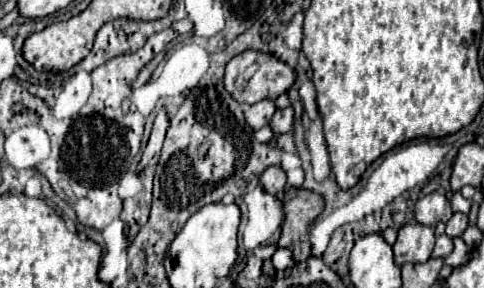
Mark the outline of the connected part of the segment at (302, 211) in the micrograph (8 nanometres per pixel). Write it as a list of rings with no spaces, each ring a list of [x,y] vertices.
[[[301,187],[289,189],[283,193],[283,211],[285,217],[277,247],[289,249],[295,261],[303,261],[309,257],[309,227],[323,211],[323,199]]]

